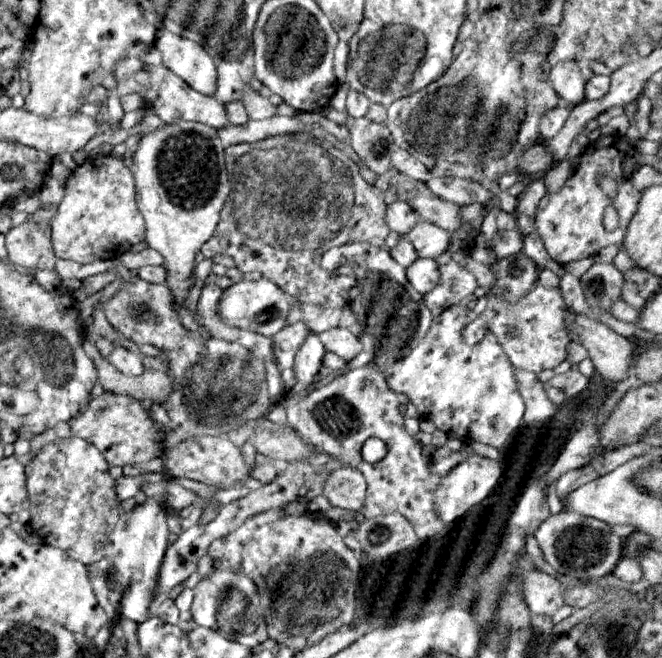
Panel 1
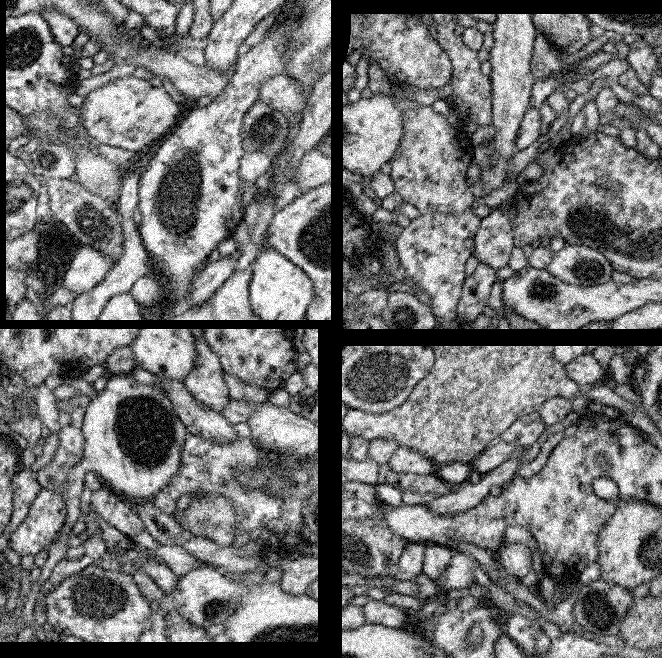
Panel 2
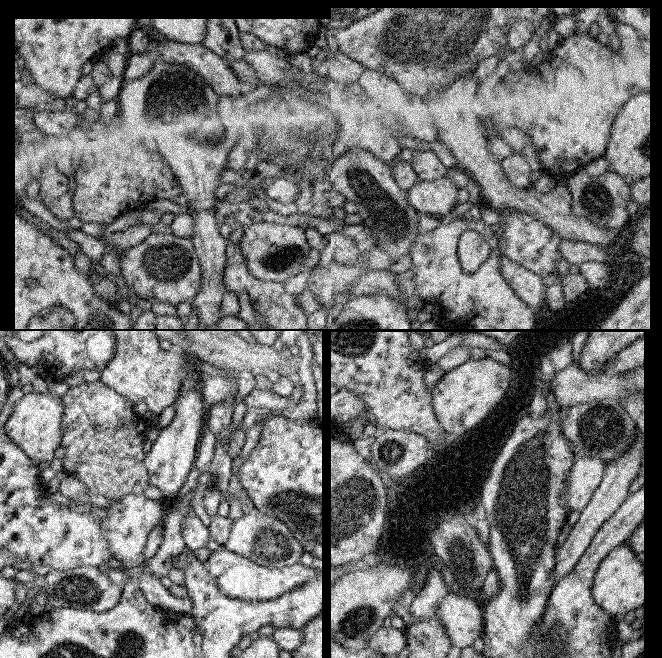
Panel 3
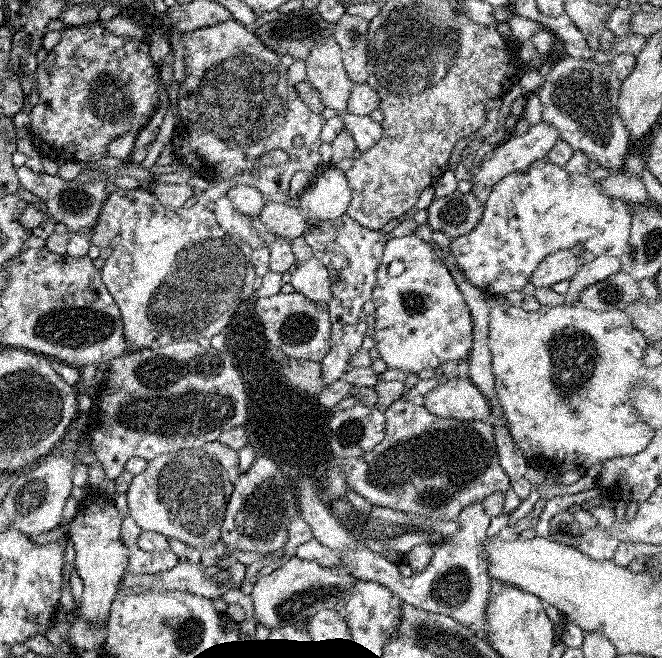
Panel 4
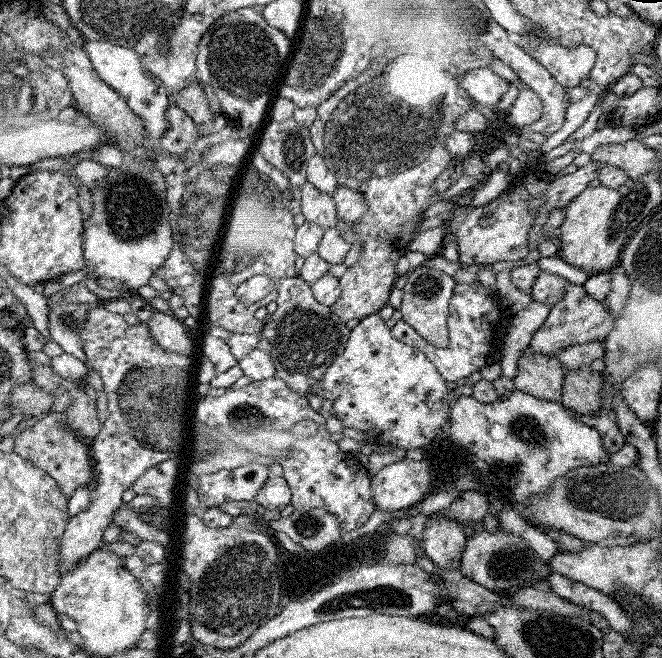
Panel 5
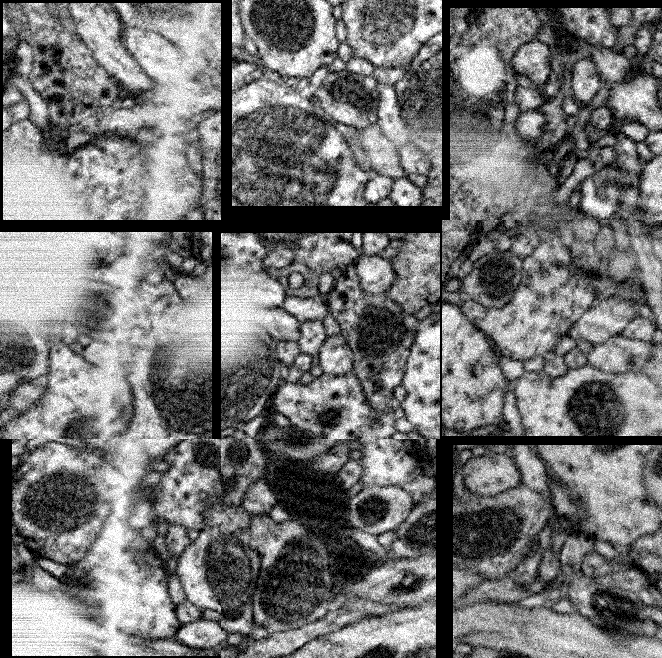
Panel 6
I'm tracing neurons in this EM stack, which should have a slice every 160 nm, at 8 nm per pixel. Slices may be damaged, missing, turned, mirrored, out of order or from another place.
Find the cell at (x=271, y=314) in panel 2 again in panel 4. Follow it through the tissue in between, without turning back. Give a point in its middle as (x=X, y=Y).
(x=520, y=631)

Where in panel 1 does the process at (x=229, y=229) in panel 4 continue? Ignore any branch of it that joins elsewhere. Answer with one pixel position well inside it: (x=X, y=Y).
(x=308, y=360)

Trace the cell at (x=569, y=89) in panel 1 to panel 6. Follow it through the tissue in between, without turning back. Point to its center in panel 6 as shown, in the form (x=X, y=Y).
(x=534, y=61)

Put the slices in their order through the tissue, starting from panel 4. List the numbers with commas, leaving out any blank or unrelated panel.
4, 6, 5, 1, 3, 2

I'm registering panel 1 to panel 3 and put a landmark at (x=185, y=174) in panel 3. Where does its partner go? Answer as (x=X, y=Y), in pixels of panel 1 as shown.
(x=165, y=222)

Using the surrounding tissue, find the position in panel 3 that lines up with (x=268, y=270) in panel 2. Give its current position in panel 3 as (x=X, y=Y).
(x=614, y=552)

